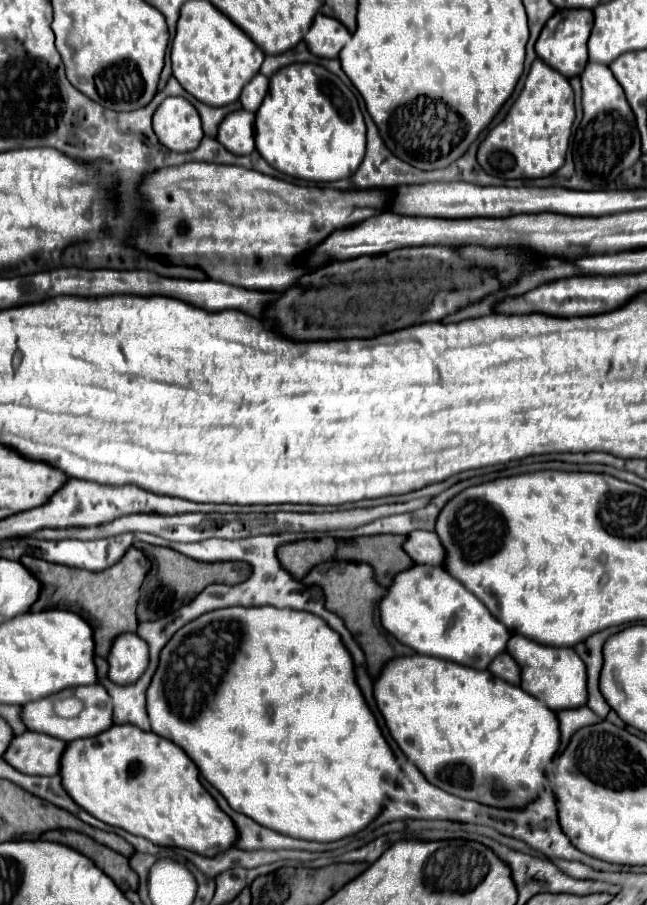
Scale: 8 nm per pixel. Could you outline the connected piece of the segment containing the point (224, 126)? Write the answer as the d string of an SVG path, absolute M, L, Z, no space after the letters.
M236 110L218 126L218 140L234 154L250 154L254 150L254 114Z

